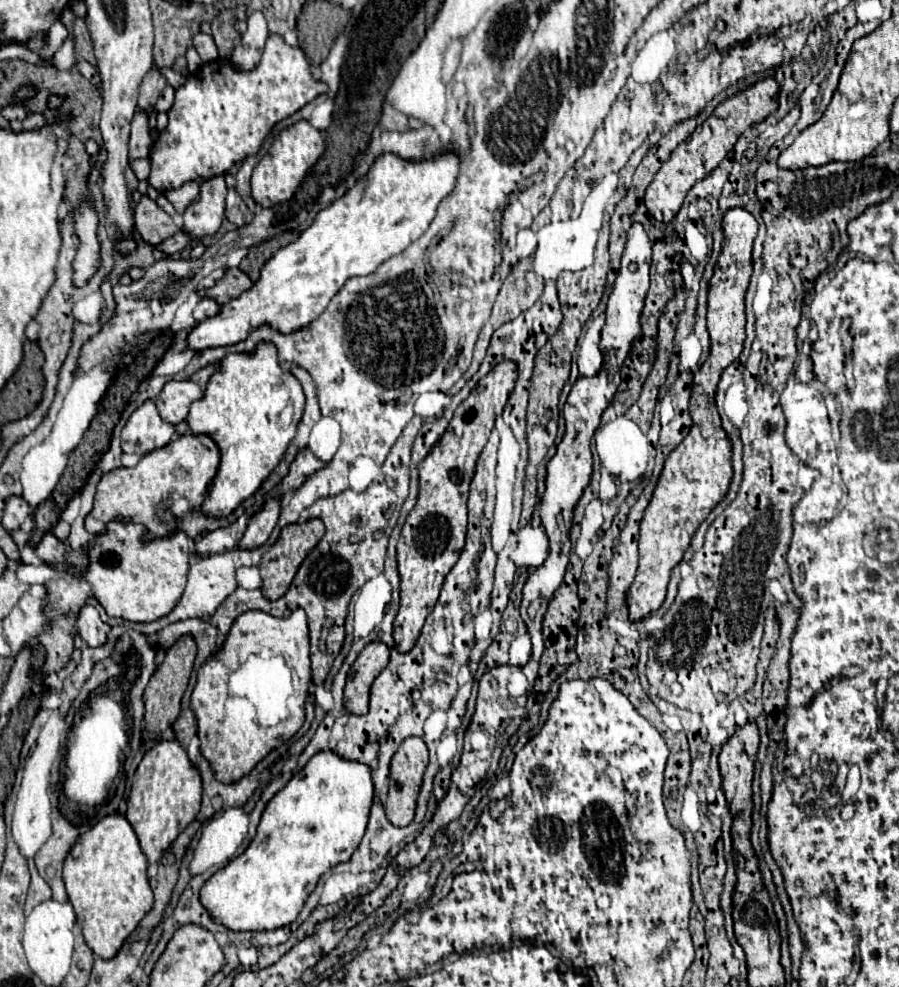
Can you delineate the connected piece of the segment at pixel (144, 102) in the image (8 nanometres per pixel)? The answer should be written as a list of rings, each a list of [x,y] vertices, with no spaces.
[[[153,67],[145,77],[143,77],[143,83],[141,83],[141,91],[139,91],[139,107],[147,109],[151,105],[155,105],[155,101],[159,99],[161,91],[165,89],[167,81],[163,77],[163,73],[159,71],[159,67]]]

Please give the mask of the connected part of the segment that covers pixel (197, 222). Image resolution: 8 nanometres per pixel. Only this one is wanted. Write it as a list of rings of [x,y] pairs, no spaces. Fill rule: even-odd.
[[[223,175],[201,183],[199,199],[191,203],[183,215],[183,229],[187,229],[195,239],[217,233],[225,219],[225,197],[227,187]]]

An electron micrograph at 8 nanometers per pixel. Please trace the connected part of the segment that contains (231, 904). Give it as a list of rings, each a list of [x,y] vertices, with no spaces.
[[[331,749],[313,755],[311,761],[297,775],[293,775],[285,789],[281,789],[267,803],[257,835],[243,851],[243,855],[233,859],[227,867],[219,869],[203,885],[201,897],[211,917],[233,931],[267,931],[293,923],[321,875],[329,871],[329,867],[349,861],[359,847],[367,829],[373,797],[375,785],[369,765],[349,761]]]

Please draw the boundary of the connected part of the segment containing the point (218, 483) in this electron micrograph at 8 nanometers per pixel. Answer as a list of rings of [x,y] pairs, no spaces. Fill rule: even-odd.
[[[263,343],[255,353],[223,357],[219,371],[207,383],[205,397],[193,401],[187,417],[193,435],[211,437],[221,453],[217,475],[199,507],[201,515],[213,519],[231,515],[269,479],[297,433],[303,407],[303,389],[291,373],[283,373],[273,345]]]

